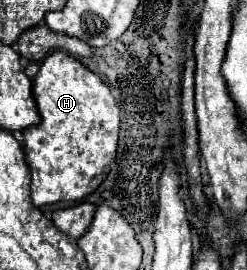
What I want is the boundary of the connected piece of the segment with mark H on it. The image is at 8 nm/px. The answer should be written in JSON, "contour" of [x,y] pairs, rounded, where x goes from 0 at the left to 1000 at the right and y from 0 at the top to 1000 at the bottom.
{"contour":[[[267,193],[186,207],[138,289],[138,363],[170,459],[97,481],[105,600],[130,637],[130,748],[146,763],[324,748],[397,704],[470,585],[486,474],[478,385],[405,281]]]}

